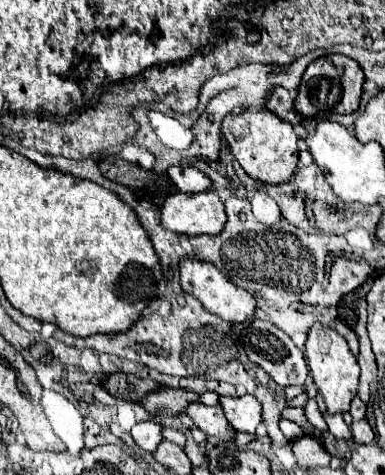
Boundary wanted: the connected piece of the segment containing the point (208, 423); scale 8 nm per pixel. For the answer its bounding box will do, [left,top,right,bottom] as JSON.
[185,401,235,441]

